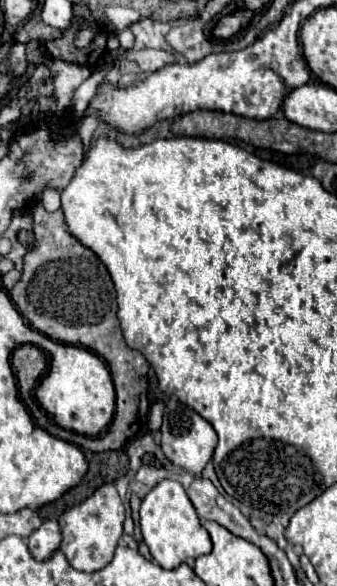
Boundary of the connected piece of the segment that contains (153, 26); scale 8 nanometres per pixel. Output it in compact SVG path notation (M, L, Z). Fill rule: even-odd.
M152 18L138 20L128 26L134 34L134 50L140 48L170 48L166 42L166 32L170 30L170 24L156 22Z

